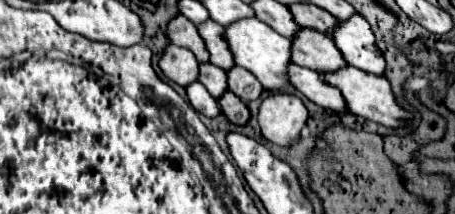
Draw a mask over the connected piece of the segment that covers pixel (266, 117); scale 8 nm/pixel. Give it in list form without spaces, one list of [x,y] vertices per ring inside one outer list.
[[[269,96],[259,108],[259,126],[263,138],[289,148],[297,144],[301,130],[307,126],[307,108],[297,96]]]

